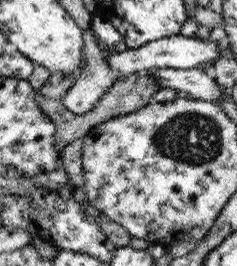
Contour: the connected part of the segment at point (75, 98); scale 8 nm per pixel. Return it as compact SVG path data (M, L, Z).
M90 26L83 29L81 35L85 66L61 101L61 105L75 115L83 115L91 110L99 98L107 92L109 86L122 77L120 71L112 69L106 63L106 56L115 52L112 46L107 46L103 51L99 45L96 45L100 41L96 41L96 34L93 34Z

